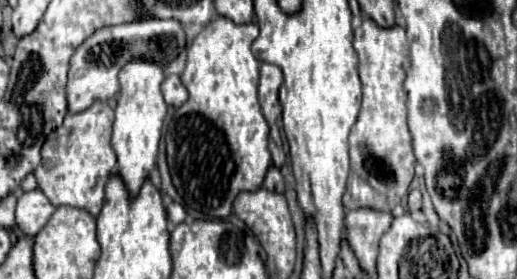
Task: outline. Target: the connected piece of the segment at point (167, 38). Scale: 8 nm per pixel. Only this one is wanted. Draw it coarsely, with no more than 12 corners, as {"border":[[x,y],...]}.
{"border":[[176,19],[96,31],[76,49],[68,111],[120,93],[130,61],[168,67],[186,51]]}

